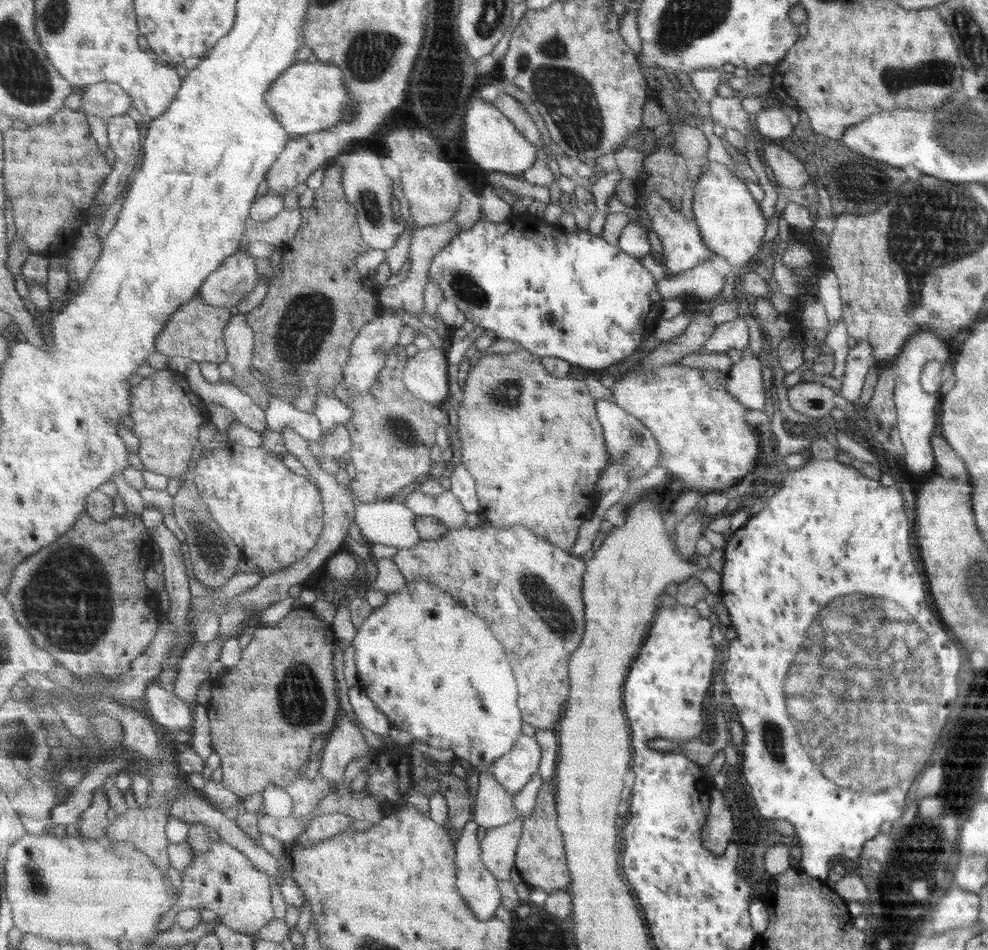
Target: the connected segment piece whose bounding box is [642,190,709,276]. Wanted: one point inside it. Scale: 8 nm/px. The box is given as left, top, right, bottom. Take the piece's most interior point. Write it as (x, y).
(684, 250)

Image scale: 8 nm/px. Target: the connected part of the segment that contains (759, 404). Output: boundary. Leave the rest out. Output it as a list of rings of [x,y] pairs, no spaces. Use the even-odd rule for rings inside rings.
[[[748,347],[742,351],[742,359],[734,363],[723,378],[723,387],[742,406],[764,411],[766,392],[762,384],[760,356],[750,353]]]

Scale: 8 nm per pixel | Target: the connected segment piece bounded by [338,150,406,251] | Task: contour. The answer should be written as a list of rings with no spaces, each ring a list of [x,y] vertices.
[[[356,150],[339,157],[343,170],[343,187],[349,201],[357,208],[359,225],[366,242],[374,249],[390,250],[396,241],[406,232],[404,218],[396,218],[394,212],[394,178],[386,172],[382,164],[382,155],[375,150]]]

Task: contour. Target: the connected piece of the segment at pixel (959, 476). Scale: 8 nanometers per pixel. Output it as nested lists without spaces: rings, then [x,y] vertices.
[[[932,435],[931,445],[933,457],[935,458],[934,474],[945,479],[956,479],[957,481],[968,483],[969,472],[964,461],[956,454],[956,451],[940,436]]]

